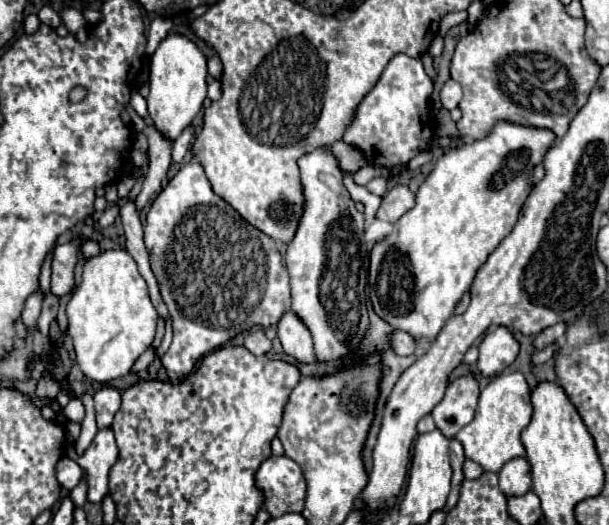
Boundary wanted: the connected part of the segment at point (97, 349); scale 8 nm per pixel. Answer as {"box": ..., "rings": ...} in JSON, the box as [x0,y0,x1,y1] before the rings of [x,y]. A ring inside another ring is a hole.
{"box":[68,248,158,382],"rings":[[[118,248],[102,252],[84,264],[82,282],[68,306],[68,330],[74,340],[76,364],[92,382],[110,382],[126,376],[136,358],[152,346],[158,312],[150,302],[148,286],[134,258]]]}

